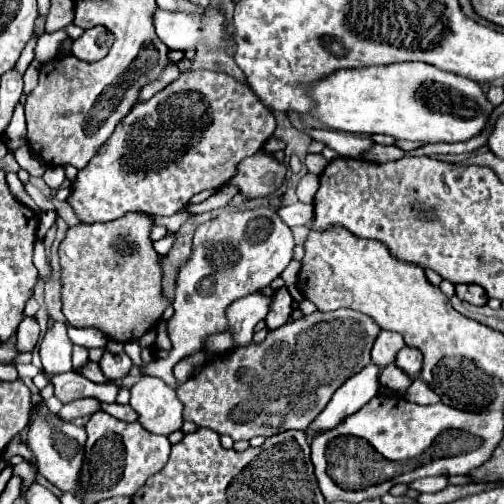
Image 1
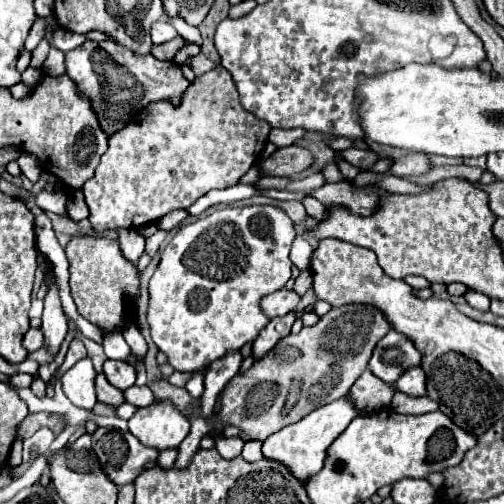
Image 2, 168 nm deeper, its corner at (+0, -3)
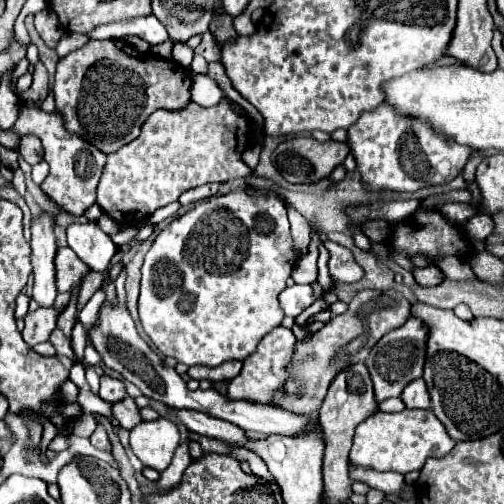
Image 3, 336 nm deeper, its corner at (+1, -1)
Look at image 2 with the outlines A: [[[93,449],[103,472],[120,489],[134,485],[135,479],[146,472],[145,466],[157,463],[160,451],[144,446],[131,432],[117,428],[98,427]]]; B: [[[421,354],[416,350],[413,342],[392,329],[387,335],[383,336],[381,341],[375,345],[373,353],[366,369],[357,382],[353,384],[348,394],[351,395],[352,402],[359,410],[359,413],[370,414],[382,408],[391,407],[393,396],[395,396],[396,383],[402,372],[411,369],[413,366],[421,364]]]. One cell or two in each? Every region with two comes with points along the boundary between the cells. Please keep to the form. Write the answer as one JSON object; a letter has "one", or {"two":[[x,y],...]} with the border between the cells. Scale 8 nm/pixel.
{"A":"one","B":{"two":[[367,369],[381,378],[394,386]]}}

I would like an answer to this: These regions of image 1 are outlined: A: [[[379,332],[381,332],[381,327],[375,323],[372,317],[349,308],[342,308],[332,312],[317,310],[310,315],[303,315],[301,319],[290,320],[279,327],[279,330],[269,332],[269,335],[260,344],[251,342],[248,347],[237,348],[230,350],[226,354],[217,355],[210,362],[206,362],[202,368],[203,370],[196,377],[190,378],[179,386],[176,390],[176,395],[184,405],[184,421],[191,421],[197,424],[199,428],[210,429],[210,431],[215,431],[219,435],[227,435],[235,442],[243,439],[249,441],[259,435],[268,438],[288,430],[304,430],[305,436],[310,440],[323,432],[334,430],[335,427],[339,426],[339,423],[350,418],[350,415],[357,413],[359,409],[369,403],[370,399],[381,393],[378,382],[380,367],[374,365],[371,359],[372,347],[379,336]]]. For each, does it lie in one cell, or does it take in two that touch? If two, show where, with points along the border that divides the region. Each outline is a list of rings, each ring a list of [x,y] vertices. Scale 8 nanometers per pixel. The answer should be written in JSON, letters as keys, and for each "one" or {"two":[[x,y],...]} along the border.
{"A":{"two":[[371,362],[353,374],[330,397],[326,405],[304,430]]}}

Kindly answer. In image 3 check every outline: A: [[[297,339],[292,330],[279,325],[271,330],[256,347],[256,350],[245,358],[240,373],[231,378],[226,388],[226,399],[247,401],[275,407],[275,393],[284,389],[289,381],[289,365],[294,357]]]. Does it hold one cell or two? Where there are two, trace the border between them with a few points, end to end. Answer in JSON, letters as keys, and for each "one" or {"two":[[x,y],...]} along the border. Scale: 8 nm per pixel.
{"A":"one"}

